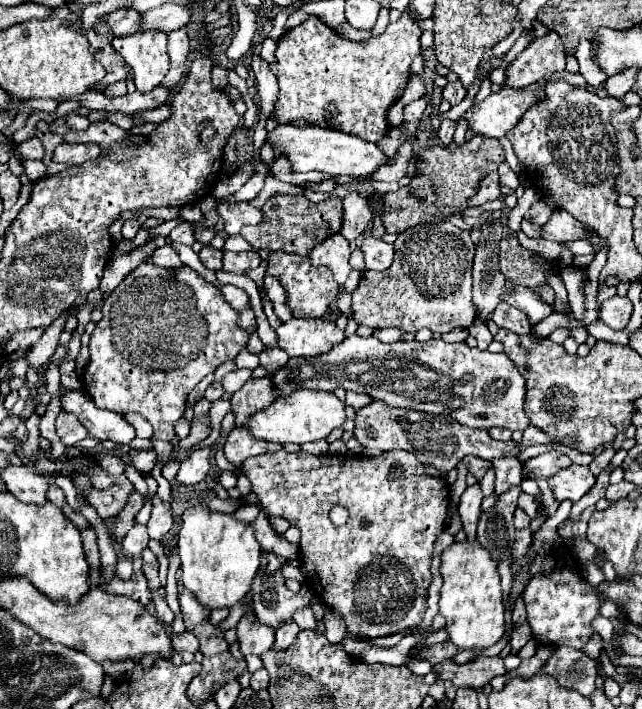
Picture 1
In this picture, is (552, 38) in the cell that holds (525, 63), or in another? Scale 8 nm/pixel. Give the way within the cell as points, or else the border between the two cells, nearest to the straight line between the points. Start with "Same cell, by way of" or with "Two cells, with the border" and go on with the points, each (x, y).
Same cell, by way of (536, 51)

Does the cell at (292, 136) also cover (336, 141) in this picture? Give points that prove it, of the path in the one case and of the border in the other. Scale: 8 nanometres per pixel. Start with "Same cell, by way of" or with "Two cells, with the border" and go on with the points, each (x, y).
Same cell, by way of (314, 153)

